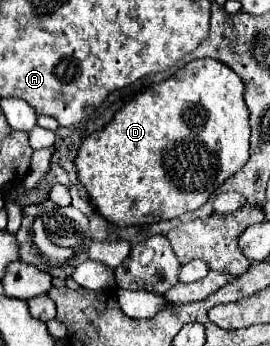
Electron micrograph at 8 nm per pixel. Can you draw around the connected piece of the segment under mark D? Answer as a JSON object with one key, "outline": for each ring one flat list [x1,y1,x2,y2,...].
{"outline":[[209,57,205,59,193,59,191,63,187,63,183,69,179,69,173,77,145,89,143,93,139,93,135,97,135,101,129,101,121,111,115,113,115,117,111,119,111,123,107,123,101,131,93,133,83,141,83,145,78,150,75,159,75,167,77,167,77,177,83,183,83,187,87,189,91,203,97,207,97,211,109,219,113,225,119,227,129,227,129,225,149,225,149,223,159,223,165,219,177,219,187,211,195,211,201,205,207,203,207,199,211,197,211,193,221,187,233,173,237,173,249,159,249,111,245,107,243,101,243,83,241,77,237,73,233,73,229,67,225,67,221,61,213,61]]}

